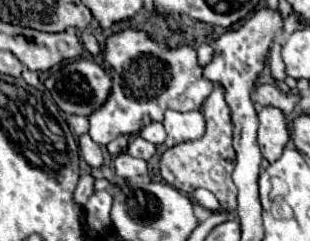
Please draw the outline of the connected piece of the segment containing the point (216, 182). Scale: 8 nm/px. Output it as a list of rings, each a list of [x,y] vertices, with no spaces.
[[[214,85],[210,97],[204,101],[202,113],[206,117],[206,133],[196,141],[184,141],[168,151],[164,151],[160,159],[160,173],[164,181],[176,187],[182,193],[192,195],[194,189],[204,187],[212,191],[222,209],[234,211],[236,209],[236,185],[232,181],[232,171],[236,165],[236,151],[232,147],[232,117],[230,107],[224,101],[224,87]]]

